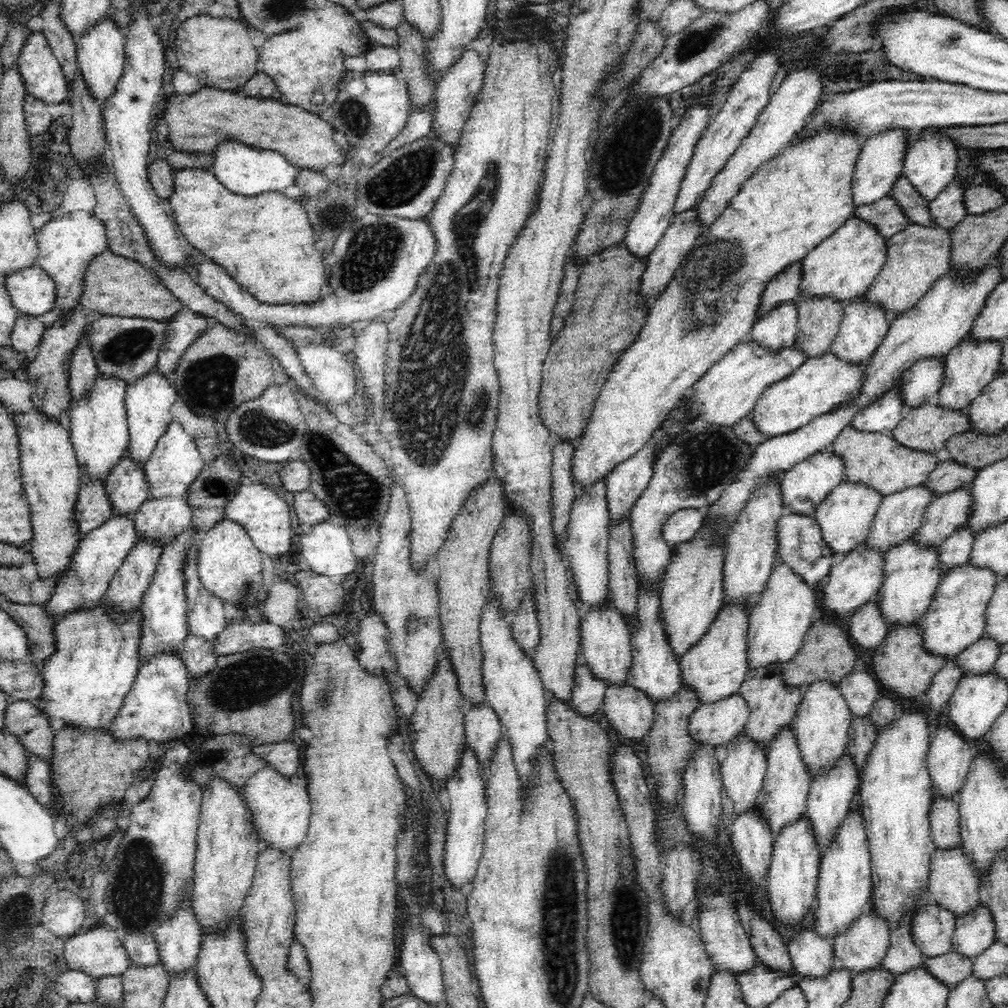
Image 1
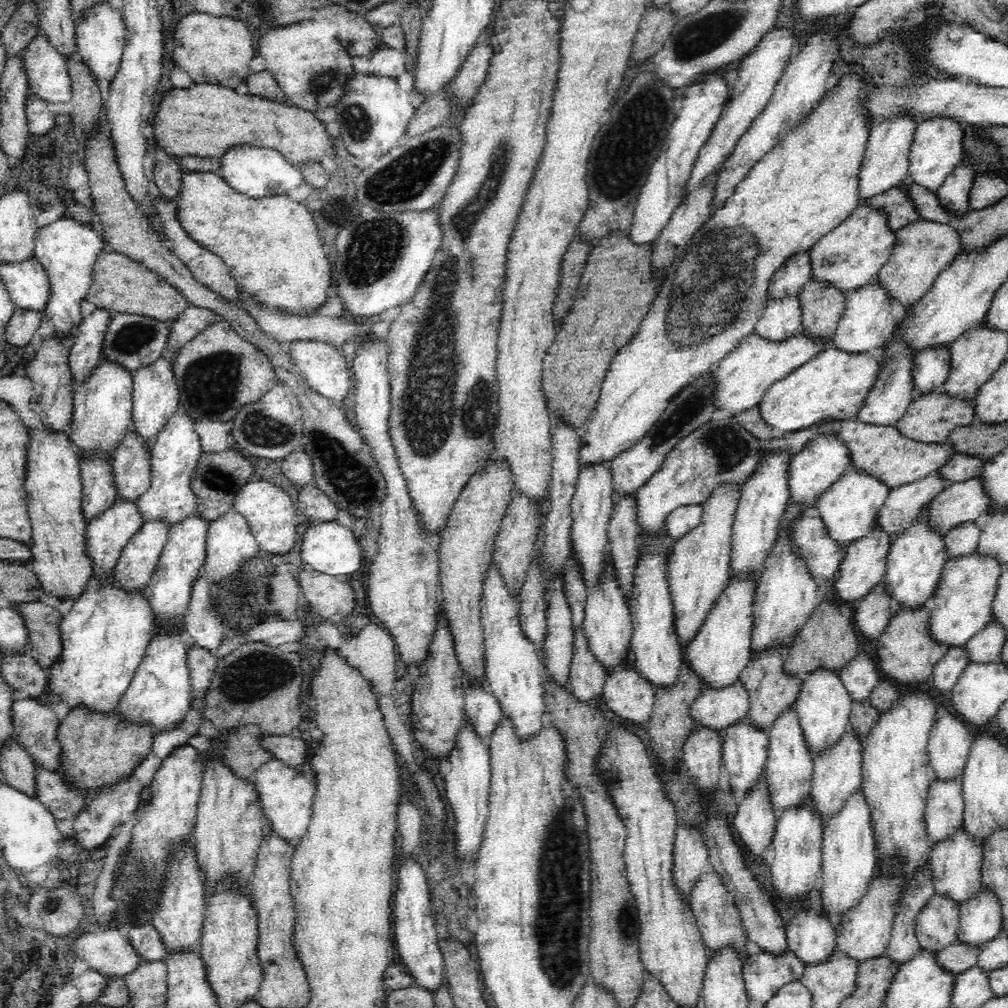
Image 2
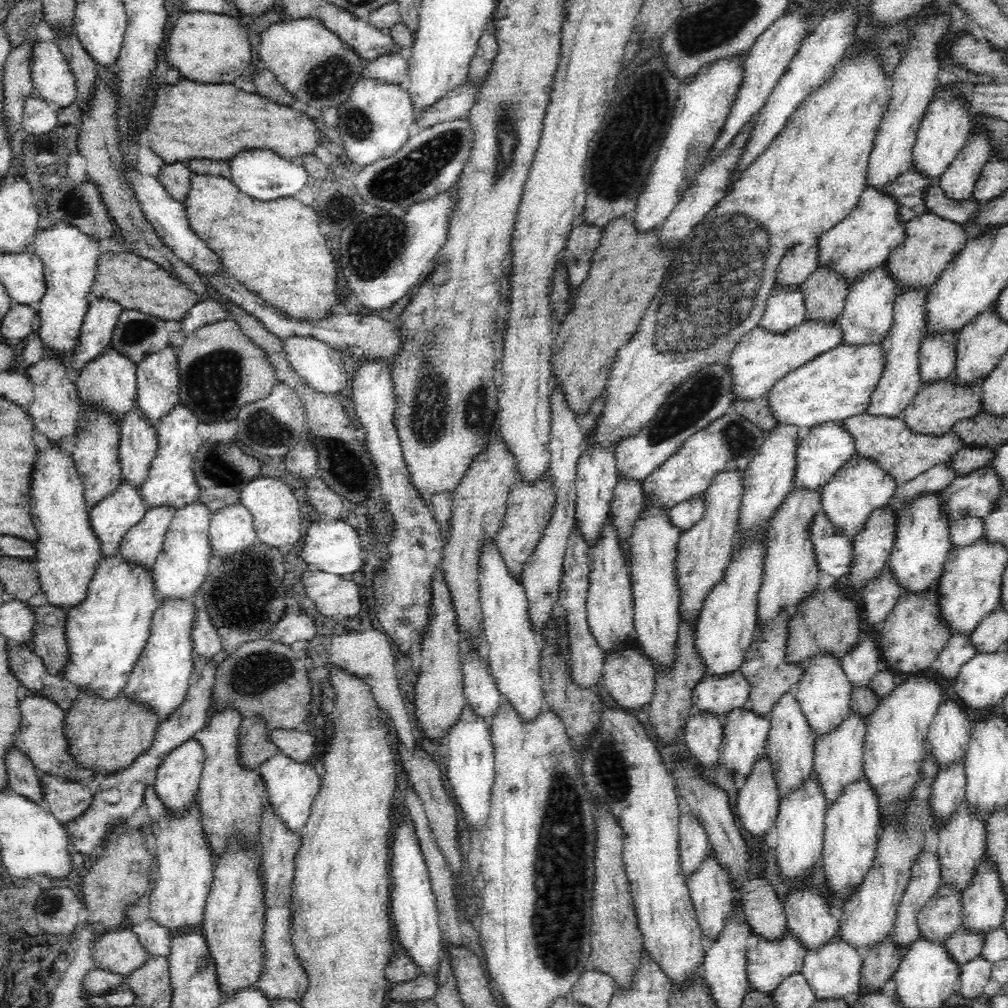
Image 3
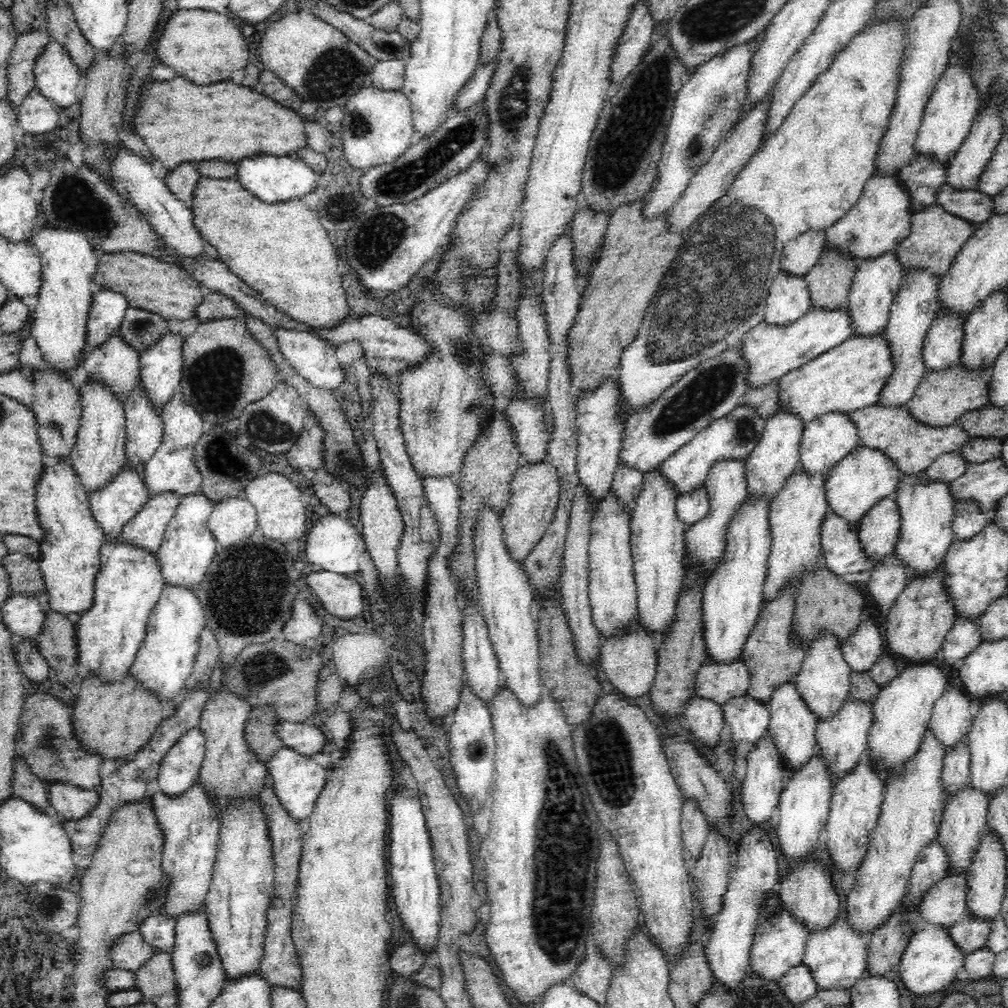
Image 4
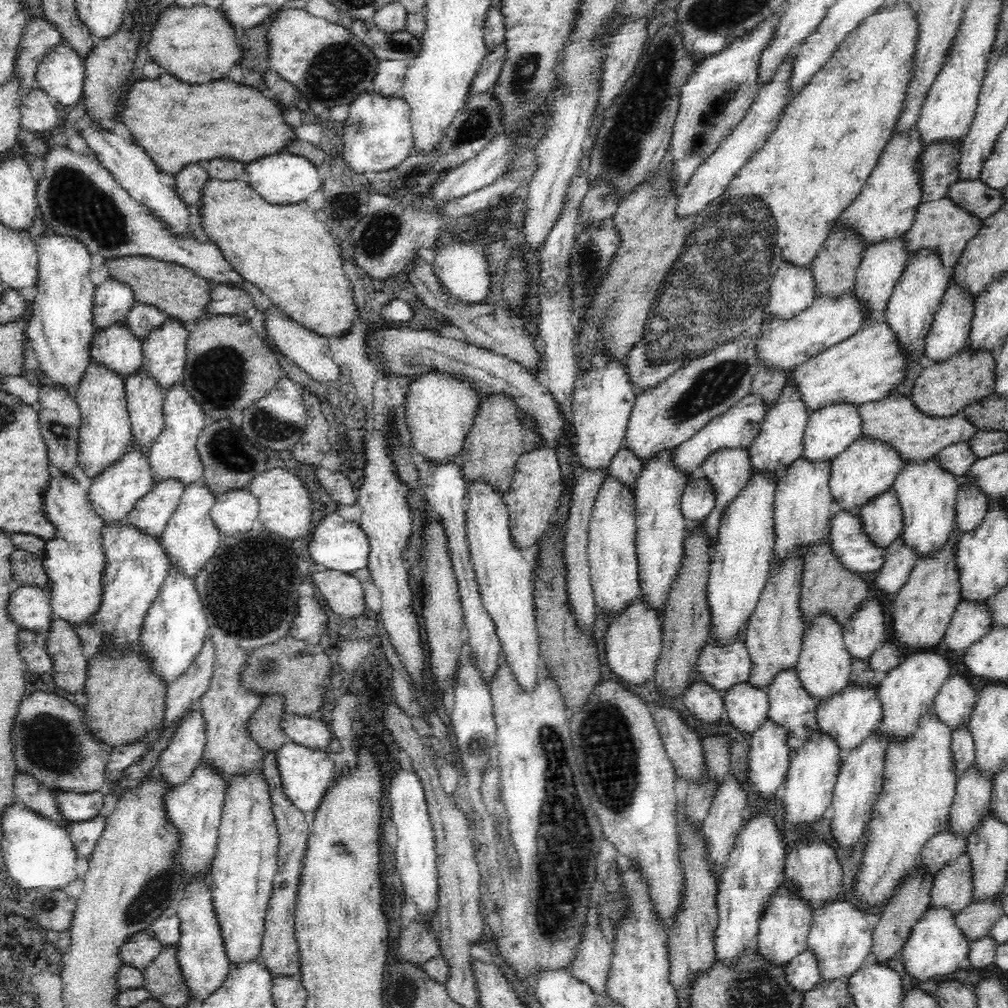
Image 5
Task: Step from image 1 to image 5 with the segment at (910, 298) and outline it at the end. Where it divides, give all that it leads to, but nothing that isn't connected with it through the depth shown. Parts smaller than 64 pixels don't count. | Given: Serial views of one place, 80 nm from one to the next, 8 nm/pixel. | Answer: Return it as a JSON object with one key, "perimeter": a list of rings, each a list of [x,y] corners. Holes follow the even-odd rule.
{"perimeter":[[[950,197],[921,202],[912,226],[905,232],[908,249],[912,254],[923,248],[938,249],[944,265],[951,270],[958,265],[964,248],[980,232],[982,225],[983,219]]]}

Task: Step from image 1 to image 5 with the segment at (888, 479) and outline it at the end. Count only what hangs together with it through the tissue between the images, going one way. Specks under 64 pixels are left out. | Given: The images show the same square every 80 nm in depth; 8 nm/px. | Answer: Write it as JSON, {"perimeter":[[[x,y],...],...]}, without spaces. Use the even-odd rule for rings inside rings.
{"perimeter":[[[910,392],[890,394],[879,399],[874,402],[864,402],[859,406],[859,414],[864,422],[862,433],[880,437],[884,441],[892,443],[892,446],[896,447],[896,451],[902,455],[904,462],[929,459],[932,455],[938,455],[938,452],[945,446],[955,442],[968,441],[977,431],[976,425],[963,411],[946,416],[946,418],[925,414],[918,409]]]}

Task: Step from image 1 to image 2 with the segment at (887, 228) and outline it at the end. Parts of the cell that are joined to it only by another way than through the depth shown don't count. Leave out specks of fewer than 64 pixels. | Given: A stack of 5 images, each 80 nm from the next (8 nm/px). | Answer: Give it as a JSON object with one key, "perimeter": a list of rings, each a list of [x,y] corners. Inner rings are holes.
{"perimeter":[[[904,181],[875,194],[873,199],[868,200],[868,203],[884,207],[888,211],[888,217],[890,217],[890,227],[897,231],[909,222],[920,218],[920,211],[916,209],[912,195],[908,191],[908,185]]]}

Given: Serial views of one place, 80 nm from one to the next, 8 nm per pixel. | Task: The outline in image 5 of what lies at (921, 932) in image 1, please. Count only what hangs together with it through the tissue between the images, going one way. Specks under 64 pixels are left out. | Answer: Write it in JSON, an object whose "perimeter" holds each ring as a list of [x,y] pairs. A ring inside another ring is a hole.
{"perimeter":[[[968,853],[958,855],[956,858],[949,860],[936,874],[934,889],[932,890],[930,907],[948,907],[954,909],[956,914],[960,912],[974,897],[974,884],[972,876],[972,857]]]}

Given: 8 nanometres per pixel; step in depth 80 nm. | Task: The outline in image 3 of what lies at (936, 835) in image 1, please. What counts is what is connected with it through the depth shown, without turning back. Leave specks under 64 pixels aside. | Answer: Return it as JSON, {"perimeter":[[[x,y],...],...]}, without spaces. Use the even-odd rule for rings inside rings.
{"perimeter":[[[965,758],[939,770],[933,785],[931,805],[937,817],[936,831],[948,822],[950,814],[966,800],[967,775]]]}

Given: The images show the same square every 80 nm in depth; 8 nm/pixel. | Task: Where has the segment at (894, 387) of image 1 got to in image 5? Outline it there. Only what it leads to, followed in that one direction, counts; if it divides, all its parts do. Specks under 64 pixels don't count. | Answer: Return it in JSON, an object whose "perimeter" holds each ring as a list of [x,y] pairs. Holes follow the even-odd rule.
{"perimeter":[[[923,248],[911,256],[902,275],[896,280],[892,296],[884,312],[884,318],[909,350],[908,380],[892,390],[891,394],[908,393],[914,386],[914,379],[924,366],[921,365],[920,360],[925,356],[923,353],[926,338],[952,276],[952,270],[944,265],[938,249]]]}

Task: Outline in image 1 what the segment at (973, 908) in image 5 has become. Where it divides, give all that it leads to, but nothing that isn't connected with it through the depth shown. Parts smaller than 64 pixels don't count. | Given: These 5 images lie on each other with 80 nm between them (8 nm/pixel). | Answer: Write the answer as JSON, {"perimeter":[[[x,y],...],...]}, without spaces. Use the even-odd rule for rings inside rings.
{"perimeter":[[[954,949],[938,956],[927,957],[926,966],[936,977],[946,982],[948,987],[954,988],[960,980],[973,973],[975,957],[964,955]]]}

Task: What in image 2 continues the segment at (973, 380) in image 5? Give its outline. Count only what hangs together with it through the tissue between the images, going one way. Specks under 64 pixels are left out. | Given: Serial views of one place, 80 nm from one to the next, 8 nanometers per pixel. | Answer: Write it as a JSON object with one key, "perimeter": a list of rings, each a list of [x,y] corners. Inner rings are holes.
{"perimeter":[[[936,388],[927,393],[916,395],[915,400],[908,406],[904,416],[898,422],[898,427],[904,435],[924,442],[944,442],[950,436],[953,428],[977,421],[974,398],[952,397],[943,388]]]}

